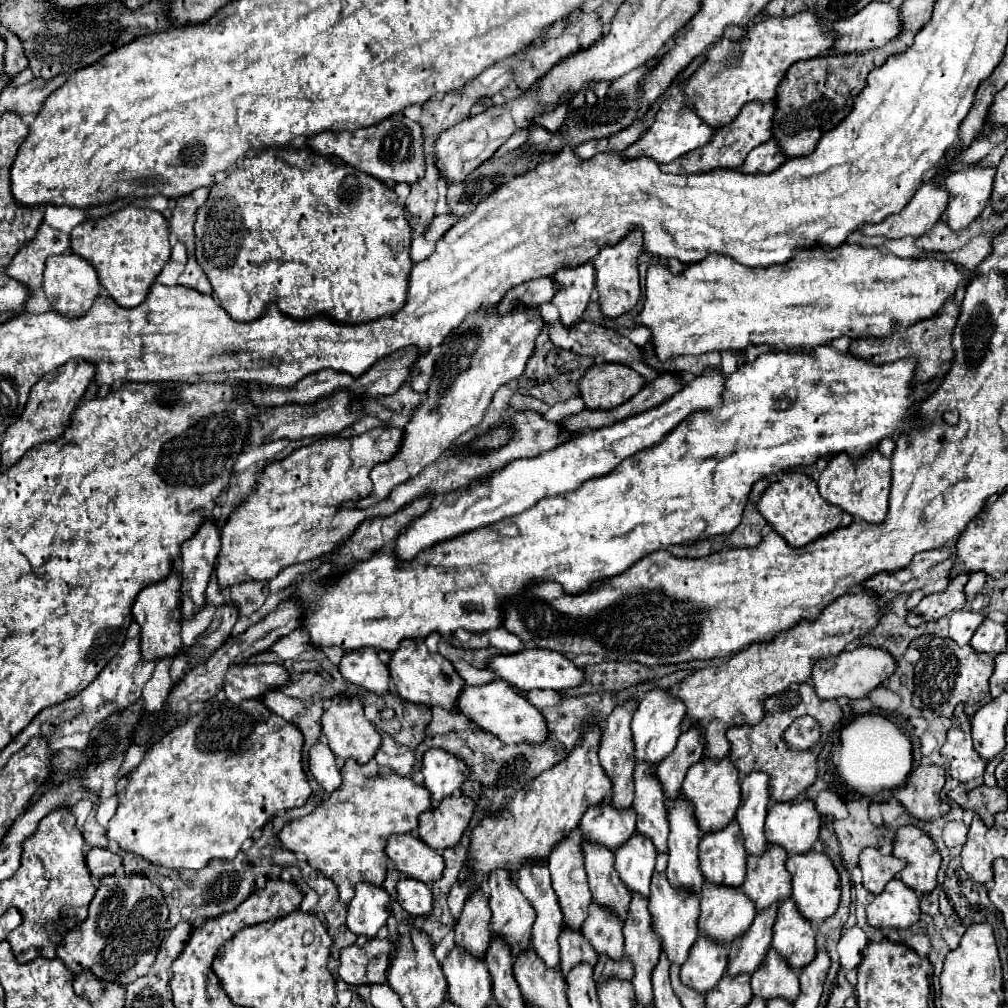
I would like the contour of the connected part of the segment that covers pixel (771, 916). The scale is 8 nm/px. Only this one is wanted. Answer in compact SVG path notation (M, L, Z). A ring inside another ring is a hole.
M771 905L769 909L757 913L749 931L731 943L729 965L727 965L729 977L737 977L743 973L755 973L755 969L763 965L771 949L775 915L777 915L777 905Z

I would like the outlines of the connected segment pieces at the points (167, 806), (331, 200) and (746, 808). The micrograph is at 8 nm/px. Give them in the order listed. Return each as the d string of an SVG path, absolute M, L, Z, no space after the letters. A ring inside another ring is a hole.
M249 699L243 701L241 705L233 705L231 701L223 701L219 705L211 705L205 711L189 717L181 727L171 729L159 743L155 743L153 747L149 747L145 751L143 761L129 773L129 785L125 791L121 791L119 797L119 807L117 813L111 817L109 827L107 827L107 837L113 839L123 851L131 851L135 855L141 855L145 859L149 859L151 863L157 863L161 867L167 869L201 869L209 863L209 859L233 859L239 851L245 839L249 839L257 829L261 829L277 811L281 809L293 809L293 807L301 807L309 795L311 795L311 787L307 783L305 771L303 771L303 737L299 733L299 729L285 721L283 717L275 715L273 711L269 711L263 701L259 699Z
M265 149L257 157L245 159L233 173L227 175L223 183L217 183L211 187L209 197L203 207L197 209L197 221L195 221L195 257L205 275L209 277L213 285L213 295L219 297L221 307L237 321L253 321L263 315L263 309L267 303L275 301L277 307L295 319L309 319L315 313L325 313L327 317L337 319L339 323L361 323L361 321L373 321L385 315L393 315L399 311L405 303L407 295L407 277L411 271L411 259L409 259L409 243L411 243L411 225L405 219L403 205L397 201L397 193L387 187L383 181L377 181L375 177L361 173L357 169L349 169L341 159L329 157L329 155L317 155L313 149Z
M749 773L741 779L741 805L737 809L737 823L743 833L745 851L749 855L759 857L765 853L765 835L763 825L767 817L769 793L767 793L769 777L765 773Z

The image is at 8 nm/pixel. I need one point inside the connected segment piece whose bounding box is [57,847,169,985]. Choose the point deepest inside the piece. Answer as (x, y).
(116, 943)

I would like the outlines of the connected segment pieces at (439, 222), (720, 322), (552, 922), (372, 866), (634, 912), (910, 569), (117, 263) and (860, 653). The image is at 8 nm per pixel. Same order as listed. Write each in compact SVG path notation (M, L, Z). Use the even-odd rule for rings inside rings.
M447 205L447 213L437 213L435 215L435 219L427 225L427 231L425 231L425 241L429 241L429 243L435 243L435 241L439 241L441 237L443 237L443 233L453 225L457 221L457 217L455 215L451 215L449 213L449 208Z
M841 243L833 249L815 245L813 249L799 249L793 261L785 265L771 265L769 269L745 269L731 257L711 253L699 263L685 269L683 275L671 275L665 265L651 265L645 283L645 305L637 317L653 333L657 357L667 361L677 355L701 355L707 351L745 349L747 345L773 345L789 351L795 347L811 349L823 341L849 335L861 337L889 337L893 329L907 329L921 319L929 319L941 311L947 299L959 287L965 287L977 273L955 265L949 259L937 257L895 257L889 249L867 247L861 243Z
M533 861L527 867L521 867L519 873L517 873L517 887L537 913L537 919L533 923L531 947L543 959L543 963L549 969L555 969L555 967L559 967L559 943L557 943L557 939L559 939L559 935L563 931L563 917L561 917L561 907L559 907L557 895L553 893L553 887L551 887L547 861Z
M349 759L345 761L341 775L341 789L313 813L287 823L279 833L279 841L285 849L329 877L339 887L341 903L347 905L353 899L359 881L383 885L389 863L385 853L387 839L393 833L409 833L417 827L419 815L431 809L431 793L409 777L399 777L393 769L379 767L373 759L365 765Z
M633 893L629 905L629 919L623 925L625 935L625 955L633 963L635 975L631 979L635 989L635 999L643 1007L653 1005L651 973L661 955L661 943L651 931L651 917L647 911L647 899Z
M949 547L949 549L937 549L937 551L925 551L925 553L919 553L917 557L913 557L913 561L903 567L901 571L883 571L871 579L867 579L863 583L863 589L865 591L871 591L875 597L883 597L887 593L913 593L913 591L923 591L925 595L931 595L931 593L941 593L947 585L949 585L949 571L953 567L953 561L955 561L955 549Z
M129 205L99 221L89 219L77 225L71 231L71 251L97 269L101 285L107 289L109 297L117 301L117 305L137 307L145 299L163 265L169 261L169 223L159 211Z
M861 645L851 651L843 651L839 655L823 657L821 661L817 661L811 673L811 685L821 699L839 699L839 697L861 699L871 689L875 689L883 679L891 677L893 671L895 671L895 659L887 651Z

